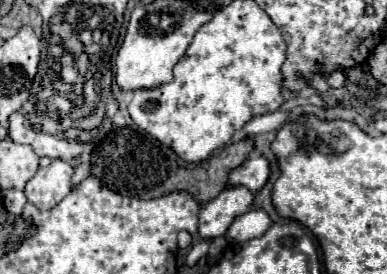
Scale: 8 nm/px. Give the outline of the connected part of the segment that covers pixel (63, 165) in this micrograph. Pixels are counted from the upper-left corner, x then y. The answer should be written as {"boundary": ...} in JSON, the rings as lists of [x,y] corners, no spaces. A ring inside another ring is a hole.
{"boundary":[[[54,160],[50,166],[38,168],[24,190],[28,202],[32,202],[40,210],[56,206],[70,192],[72,174],[72,166],[64,160]]]}

